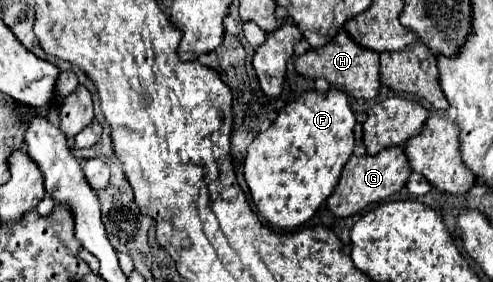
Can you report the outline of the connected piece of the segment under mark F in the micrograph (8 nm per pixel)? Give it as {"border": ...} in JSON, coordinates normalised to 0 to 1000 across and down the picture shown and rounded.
{"border":[[[621,323],[588,358],[548,457],[507,507],[495,628],[519,741],[544,798],[600,812],[637,770],[645,734],[682,670],[690,613],[714,550],[718,443],[722,415],[698,323]]]}

